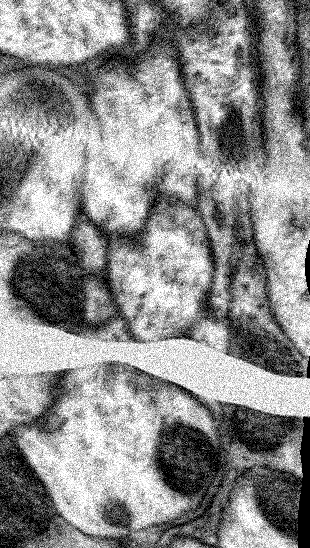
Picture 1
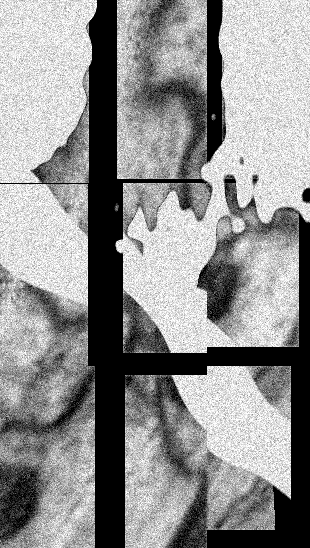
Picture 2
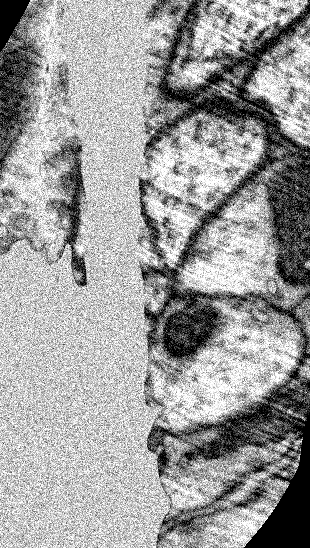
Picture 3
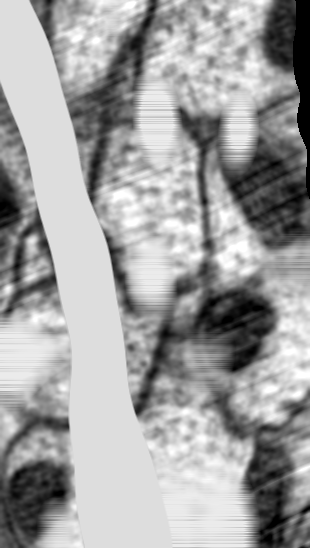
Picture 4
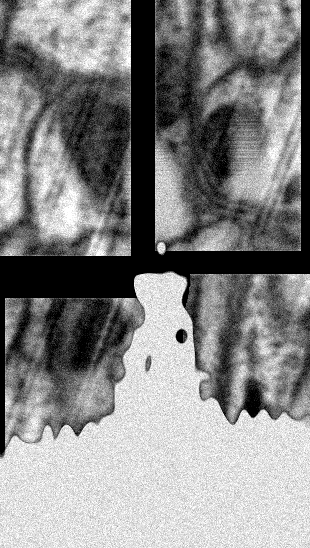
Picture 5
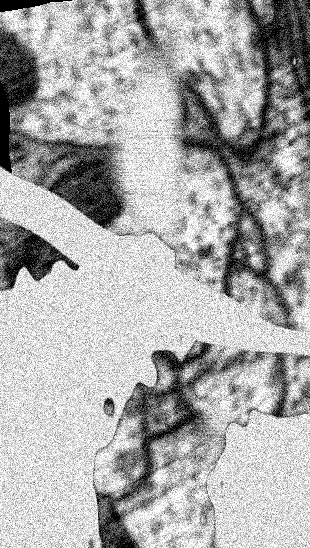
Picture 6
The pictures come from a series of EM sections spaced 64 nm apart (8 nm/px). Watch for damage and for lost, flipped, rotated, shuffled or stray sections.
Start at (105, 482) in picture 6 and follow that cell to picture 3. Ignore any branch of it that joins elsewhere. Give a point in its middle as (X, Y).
(199, 359)

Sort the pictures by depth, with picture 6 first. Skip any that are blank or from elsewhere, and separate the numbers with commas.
6, 3, 2, 4, 5, 1

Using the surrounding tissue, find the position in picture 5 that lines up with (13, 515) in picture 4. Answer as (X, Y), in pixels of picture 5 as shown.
(199, 157)

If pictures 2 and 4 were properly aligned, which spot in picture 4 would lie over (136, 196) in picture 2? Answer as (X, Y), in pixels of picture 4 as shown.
(142, 233)

